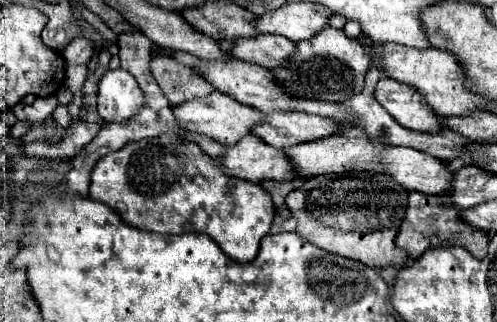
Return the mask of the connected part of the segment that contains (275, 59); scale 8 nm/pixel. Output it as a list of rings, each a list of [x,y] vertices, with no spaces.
[[[258,34],[252,38],[234,40],[230,54],[264,68],[276,68],[294,54],[294,42],[276,34]]]

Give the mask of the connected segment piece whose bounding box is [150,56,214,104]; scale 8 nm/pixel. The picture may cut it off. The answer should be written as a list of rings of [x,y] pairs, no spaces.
[[[154,56],[150,60],[150,72],[172,104],[180,104],[214,92],[214,88],[190,66],[184,66],[170,56]]]

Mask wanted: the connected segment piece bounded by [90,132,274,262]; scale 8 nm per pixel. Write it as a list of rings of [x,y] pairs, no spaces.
[[[166,132],[148,140],[128,142],[128,146],[124,146],[122,150],[110,152],[100,158],[92,170],[90,198],[110,206],[130,228],[158,234],[206,234],[222,248],[228,258],[236,262],[254,260],[260,248],[260,240],[270,232],[274,218],[274,204],[270,194],[258,184],[226,176],[208,154],[204,154],[194,142],[182,140],[176,132]]]

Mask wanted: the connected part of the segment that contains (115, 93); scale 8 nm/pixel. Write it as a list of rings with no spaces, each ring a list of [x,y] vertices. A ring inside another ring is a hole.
[[[108,70],[98,84],[98,114],[104,122],[124,122],[144,104],[142,90],[126,70]]]

